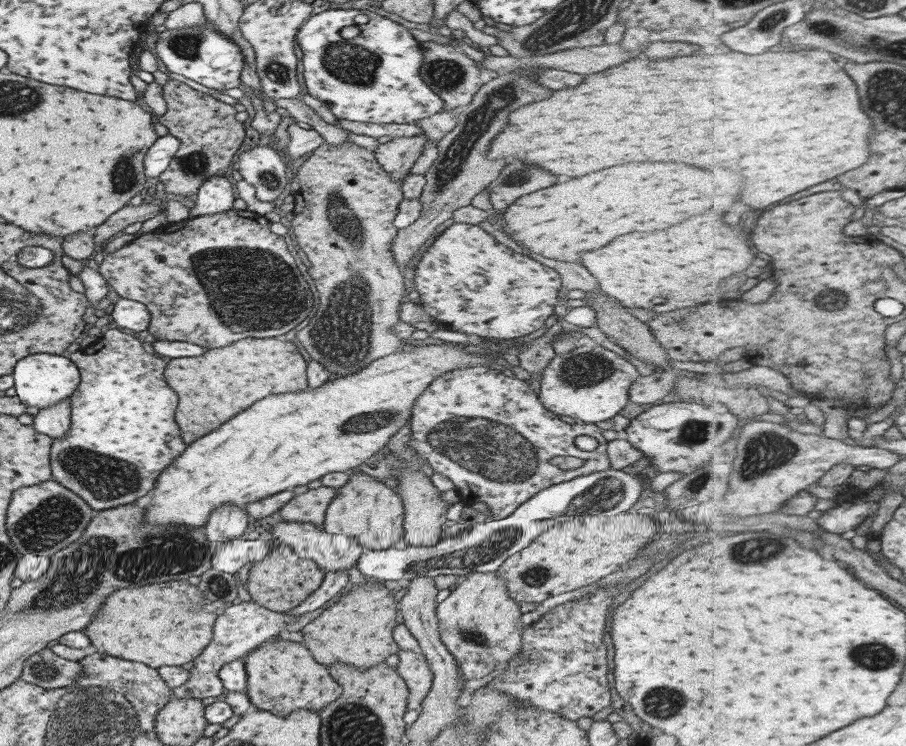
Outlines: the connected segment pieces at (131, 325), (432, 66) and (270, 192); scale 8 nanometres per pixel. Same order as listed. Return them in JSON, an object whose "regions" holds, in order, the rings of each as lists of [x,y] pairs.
{"regions":[[[[119,298],[113,302],[110,318],[120,329],[127,329],[134,333],[146,330],[150,322],[147,307],[139,301],[126,298]]],[[[431,41],[420,43],[423,52],[423,61],[421,61],[420,77],[421,80],[443,100],[442,110],[451,110],[451,108],[461,108],[467,106],[473,95],[483,82],[479,78],[479,68],[476,63],[461,53],[456,53],[450,45],[441,45]]],[[[256,144],[238,155],[234,168],[253,186],[261,202],[278,203],[279,194],[288,188],[285,165],[274,148]]]]}

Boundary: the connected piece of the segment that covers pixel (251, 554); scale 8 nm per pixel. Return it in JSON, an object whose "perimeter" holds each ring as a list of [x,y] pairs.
{"perimeter":[[[235,539],[219,545],[209,558],[210,568],[227,574],[236,573],[245,564],[263,560],[271,550],[277,548],[279,541]]]}

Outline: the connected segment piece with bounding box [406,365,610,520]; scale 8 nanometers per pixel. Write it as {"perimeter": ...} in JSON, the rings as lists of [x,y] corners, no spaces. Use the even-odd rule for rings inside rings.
{"perimeter":[[[489,366],[463,367],[447,371],[435,378],[413,401],[410,418],[410,437],[406,445],[413,447],[419,464],[428,463],[433,472],[446,476],[465,505],[483,502],[493,520],[509,516],[519,504],[533,494],[554,484],[567,482],[609,468],[606,440],[595,423],[568,424],[543,408],[538,397],[526,382],[504,376]],[[575,436],[592,436],[597,446],[592,452],[582,452],[573,444]],[[555,456],[573,456],[583,460],[579,468],[561,470],[549,460]]]}

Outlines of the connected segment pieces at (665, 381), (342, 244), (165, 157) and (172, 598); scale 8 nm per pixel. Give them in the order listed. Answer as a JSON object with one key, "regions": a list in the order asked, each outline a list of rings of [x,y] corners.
{"regions":[[[[655,370],[648,376],[639,375],[630,385],[628,401],[638,405],[657,405],[663,396],[672,391],[672,371]]],[[[347,140],[343,146],[325,142],[317,146],[297,166],[295,176],[300,185],[293,195],[291,234],[311,264],[308,274],[319,294],[315,316],[305,328],[296,332],[295,338],[313,361],[321,364],[335,378],[341,378],[405,348],[402,339],[391,332],[393,324],[400,321],[399,304],[405,284],[403,274],[389,252],[391,239],[396,233],[392,222],[402,200],[401,180],[397,182],[391,179],[391,175],[376,161],[375,152]]],[[[169,134],[157,137],[157,140],[149,147],[149,152],[145,154],[143,174],[147,178],[157,179],[159,174],[167,168],[179,145],[179,139]]],[[[163,582],[163,584],[151,584],[141,588],[121,588],[105,600],[101,612],[93,616],[93,620],[84,628],[84,633],[89,638],[92,651],[101,652],[113,658],[131,660],[146,664],[149,668],[160,666],[181,666],[185,662],[191,662],[201,654],[201,650],[209,644],[212,634],[212,626],[216,619],[215,613],[208,613],[201,608],[201,600],[187,602],[183,608],[183,600],[189,598],[187,582]]]]}

